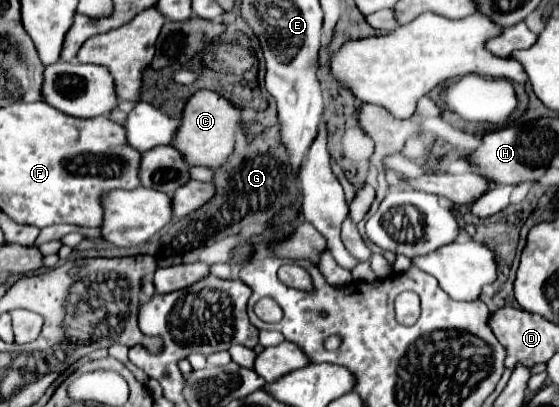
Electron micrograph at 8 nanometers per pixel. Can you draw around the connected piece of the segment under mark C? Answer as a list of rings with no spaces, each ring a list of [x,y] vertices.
[[[202,89],[196,91],[184,105],[180,127],[174,135],[172,147],[178,149],[188,165],[204,165],[204,167],[220,167],[230,151],[234,149],[234,129],[242,123],[242,115],[236,107],[232,107],[224,97],[214,91]]]

